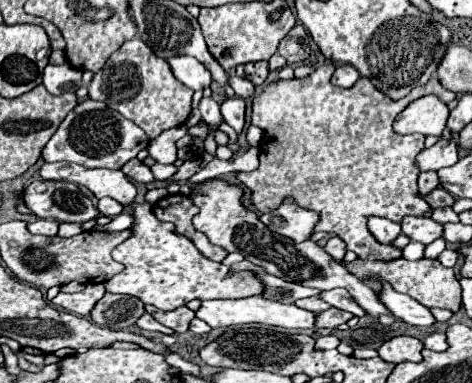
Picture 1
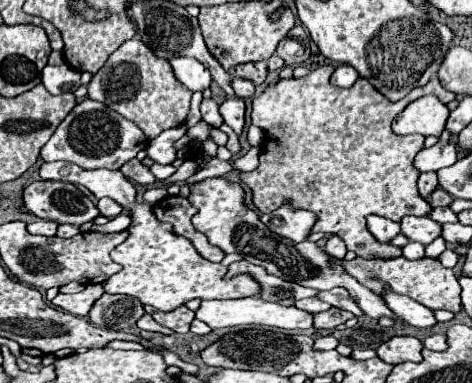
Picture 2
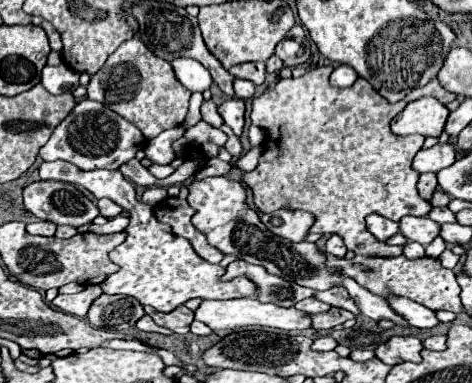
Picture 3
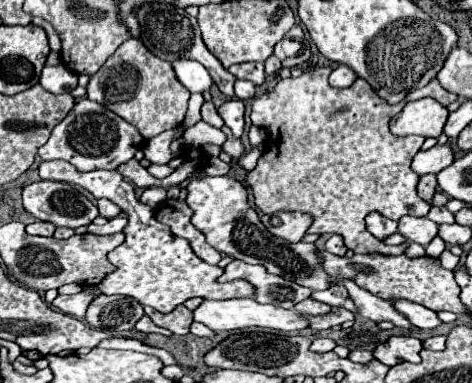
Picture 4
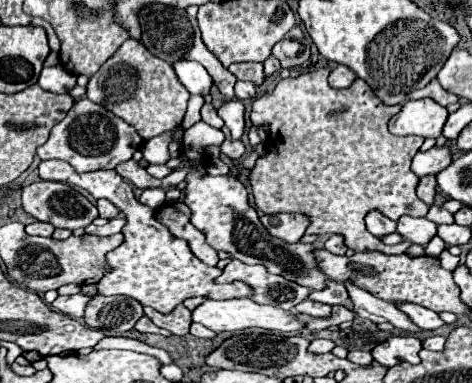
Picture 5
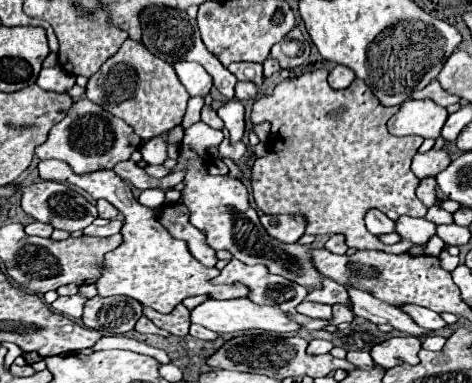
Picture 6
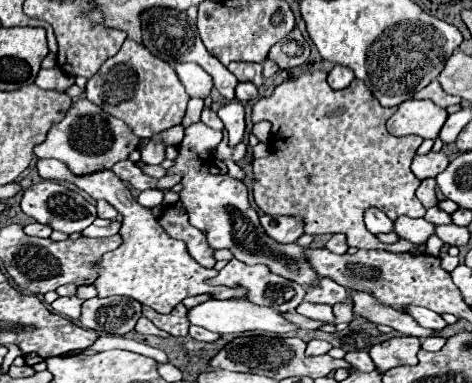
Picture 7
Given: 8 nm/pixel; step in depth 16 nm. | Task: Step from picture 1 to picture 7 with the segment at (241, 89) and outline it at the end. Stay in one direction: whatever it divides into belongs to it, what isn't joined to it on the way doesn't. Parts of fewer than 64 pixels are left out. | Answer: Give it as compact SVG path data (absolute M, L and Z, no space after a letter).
M240 82L240 84L236 86L236 100L240 100L240 102L250 102L250 100L254 100L254 98L258 98L258 88L256 88L254 84L250 84L250 82Z

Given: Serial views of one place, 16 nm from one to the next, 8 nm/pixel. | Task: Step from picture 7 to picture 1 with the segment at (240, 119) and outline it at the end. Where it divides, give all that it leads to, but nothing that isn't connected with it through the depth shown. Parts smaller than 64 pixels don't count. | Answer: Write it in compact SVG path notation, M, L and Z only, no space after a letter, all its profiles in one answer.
M228 98L222 102L220 112L224 116L224 122L236 130L236 134L244 128L244 100L240 98Z

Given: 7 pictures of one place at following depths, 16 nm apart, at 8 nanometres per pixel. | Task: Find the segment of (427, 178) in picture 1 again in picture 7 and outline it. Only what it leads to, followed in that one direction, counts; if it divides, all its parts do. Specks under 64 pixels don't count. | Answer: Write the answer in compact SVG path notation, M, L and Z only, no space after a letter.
M430 178L430 180L422 180L420 188L416 190L416 196L418 200L424 204L424 208L430 208L430 206L436 206L438 204L438 196L436 196L436 182Z

